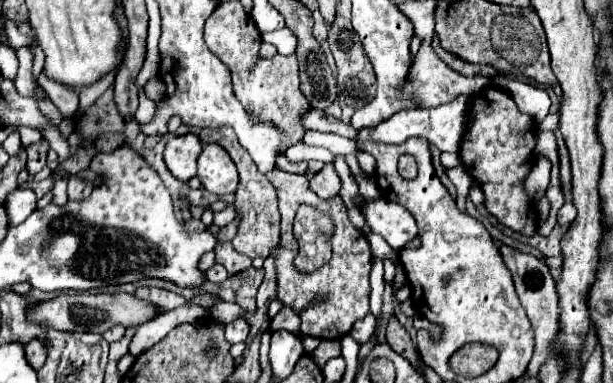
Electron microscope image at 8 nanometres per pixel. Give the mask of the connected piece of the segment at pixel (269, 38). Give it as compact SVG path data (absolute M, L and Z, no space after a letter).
M283 28L283 30L275 30L275 32L265 32L263 34L263 42L271 42L277 52L289 52L289 54L283 54L283 56L291 56L295 54L295 46L297 46L297 38L295 34L291 34L291 30Z

